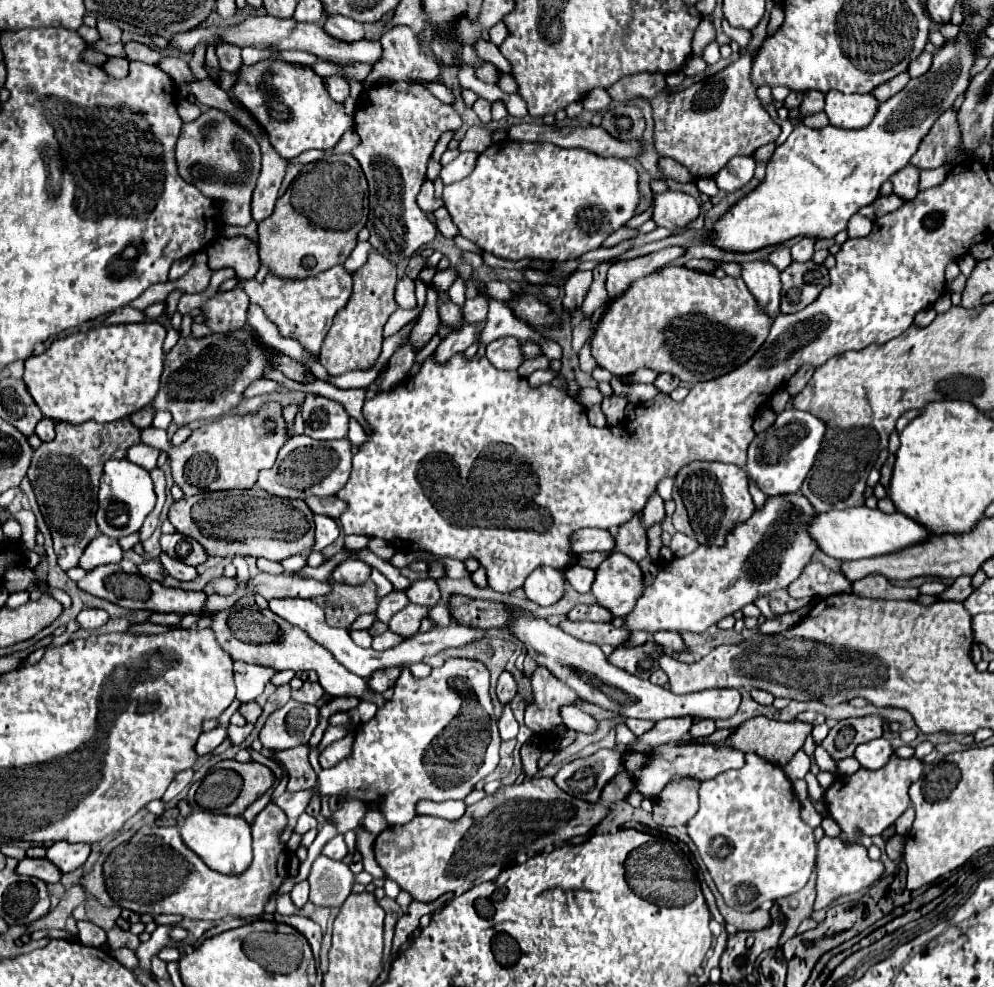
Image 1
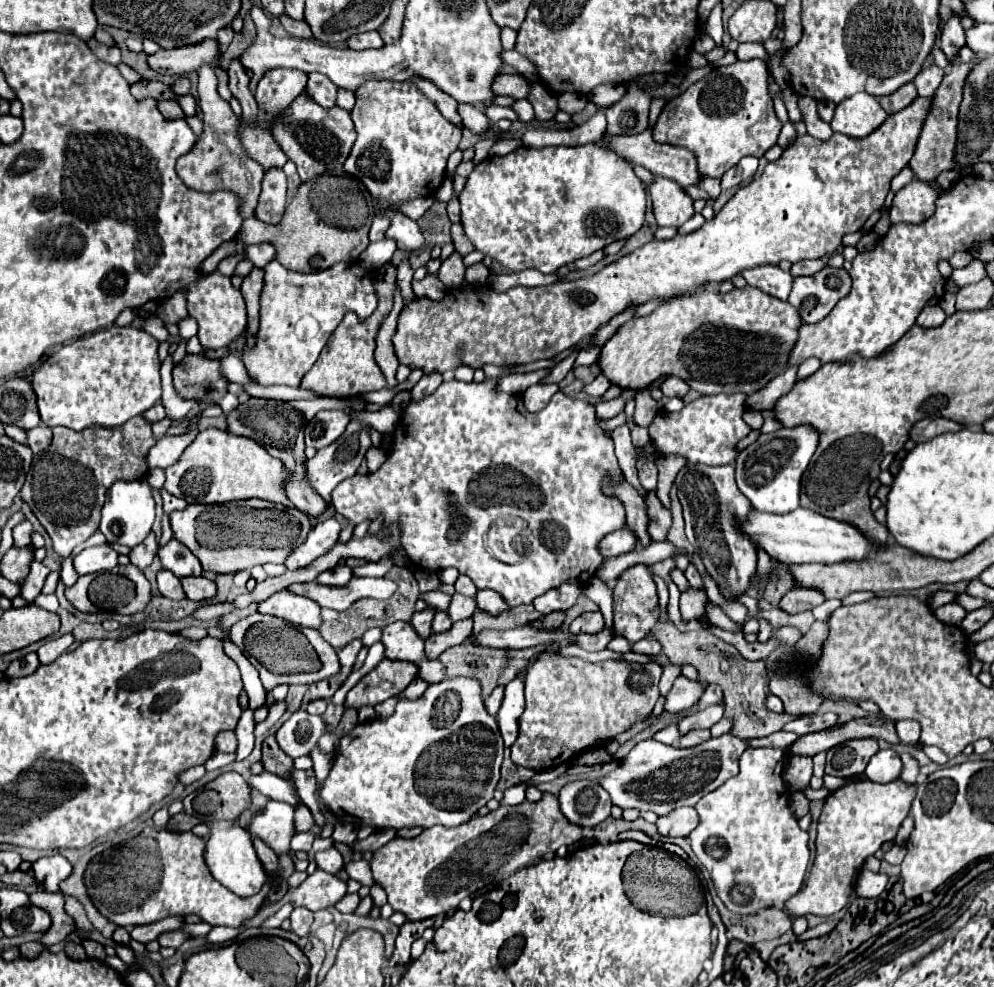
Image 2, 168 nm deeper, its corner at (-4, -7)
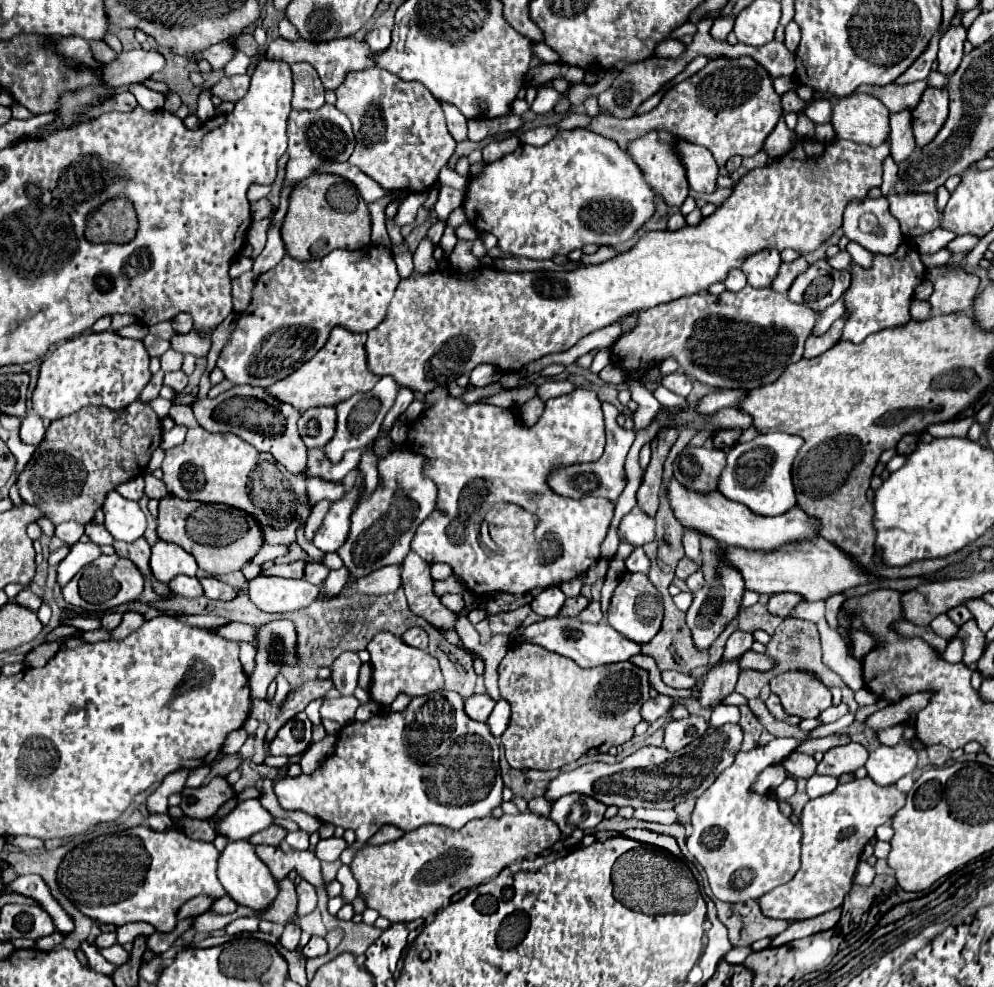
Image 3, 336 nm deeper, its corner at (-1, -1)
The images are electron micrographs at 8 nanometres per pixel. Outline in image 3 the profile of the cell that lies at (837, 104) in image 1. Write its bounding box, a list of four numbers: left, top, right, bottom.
[832,93,890,147]

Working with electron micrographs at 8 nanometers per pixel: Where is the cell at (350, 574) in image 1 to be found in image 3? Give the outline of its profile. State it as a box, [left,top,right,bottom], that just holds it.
[304,563,330,587]

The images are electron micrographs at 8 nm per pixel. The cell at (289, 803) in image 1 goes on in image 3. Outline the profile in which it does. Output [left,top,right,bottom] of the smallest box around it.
[214,799,272,839]

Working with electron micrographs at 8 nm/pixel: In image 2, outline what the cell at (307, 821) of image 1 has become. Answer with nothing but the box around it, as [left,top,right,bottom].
[291,833,315,853]

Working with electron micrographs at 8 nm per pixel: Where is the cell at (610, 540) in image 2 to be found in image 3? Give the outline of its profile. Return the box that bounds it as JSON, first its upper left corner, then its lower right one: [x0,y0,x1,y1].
[618,511,654,547]

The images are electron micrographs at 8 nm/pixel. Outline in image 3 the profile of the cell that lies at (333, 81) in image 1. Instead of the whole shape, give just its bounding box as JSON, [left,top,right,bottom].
[292,63,324,109]

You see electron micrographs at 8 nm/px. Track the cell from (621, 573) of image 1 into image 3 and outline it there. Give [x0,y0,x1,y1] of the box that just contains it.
[608,571,662,643]

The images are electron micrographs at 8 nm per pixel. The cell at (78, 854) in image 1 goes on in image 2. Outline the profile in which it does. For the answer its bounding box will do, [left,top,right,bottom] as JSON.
[33,857,71,893]

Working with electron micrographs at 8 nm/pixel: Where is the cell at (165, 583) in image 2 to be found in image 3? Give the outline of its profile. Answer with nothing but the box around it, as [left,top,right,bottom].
[168,575,202,597]

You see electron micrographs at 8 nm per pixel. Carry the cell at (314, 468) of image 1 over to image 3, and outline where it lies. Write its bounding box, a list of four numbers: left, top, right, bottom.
[324,377,398,463]

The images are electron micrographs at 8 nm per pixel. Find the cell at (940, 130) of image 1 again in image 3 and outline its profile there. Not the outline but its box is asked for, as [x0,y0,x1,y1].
[912,87,948,147]

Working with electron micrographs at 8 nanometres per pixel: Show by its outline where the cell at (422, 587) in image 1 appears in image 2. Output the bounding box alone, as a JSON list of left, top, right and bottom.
[411,607,435,639]

